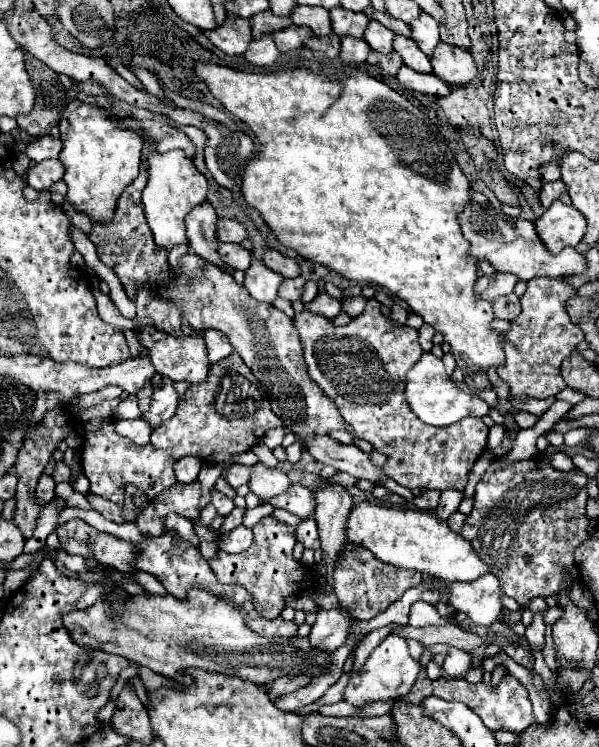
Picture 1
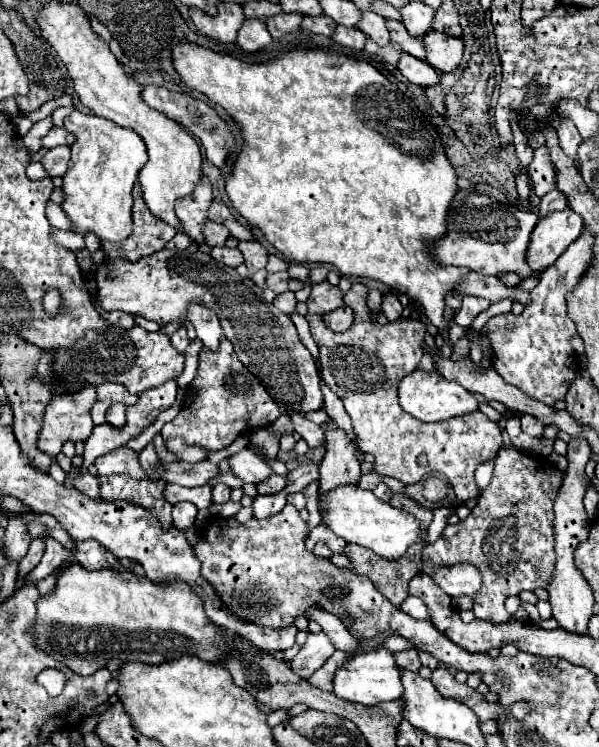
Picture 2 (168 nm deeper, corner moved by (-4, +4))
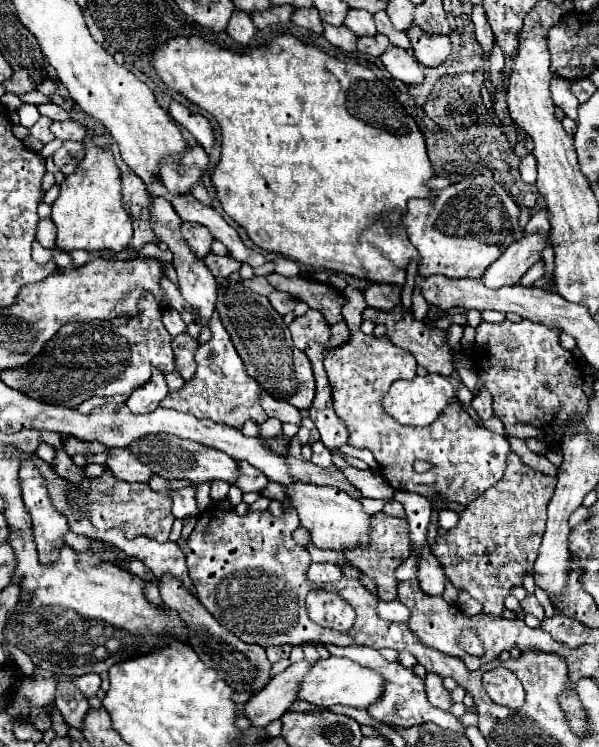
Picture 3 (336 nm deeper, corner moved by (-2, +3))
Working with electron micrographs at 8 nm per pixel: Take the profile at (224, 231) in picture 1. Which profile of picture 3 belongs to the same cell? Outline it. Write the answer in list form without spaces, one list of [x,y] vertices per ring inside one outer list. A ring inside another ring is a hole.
[[[182,222],[182,238],[186,240],[186,244],[190,246],[190,250],[198,256],[204,258],[206,254],[210,254],[210,244],[212,244],[212,234],[208,228],[194,224],[194,222]]]

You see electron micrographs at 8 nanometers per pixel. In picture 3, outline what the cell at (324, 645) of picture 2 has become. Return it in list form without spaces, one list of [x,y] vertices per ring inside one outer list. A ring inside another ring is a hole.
[[[306,660],[296,662],[286,672],[272,678],[266,688],[254,694],[244,706],[244,716],[250,724],[262,728],[272,720],[278,720],[292,706],[298,694],[298,680],[302,680],[302,674],[306,674],[308,668],[310,664]]]

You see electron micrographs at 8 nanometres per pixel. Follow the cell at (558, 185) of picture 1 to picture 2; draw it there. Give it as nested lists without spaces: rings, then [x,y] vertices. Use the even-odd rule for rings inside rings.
[[[552,189],[540,201],[540,217],[544,217],[544,213],[556,211],[556,209],[564,209],[566,205],[568,205],[566,195],[562,191],[558,191],[558,189]]]

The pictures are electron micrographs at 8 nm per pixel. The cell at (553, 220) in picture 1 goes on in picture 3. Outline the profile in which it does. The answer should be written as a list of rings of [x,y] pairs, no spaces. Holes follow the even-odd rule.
[[[530,234],[510,244],[506,252],[488,266],[482,276],[482,284],[492,290],[498,290],[506,284],[518,284],[526,270],[530,270],[536,262],[542,260],[542,250],[546,244],[550,244],[550,240],[538,238],[536,234]]]

